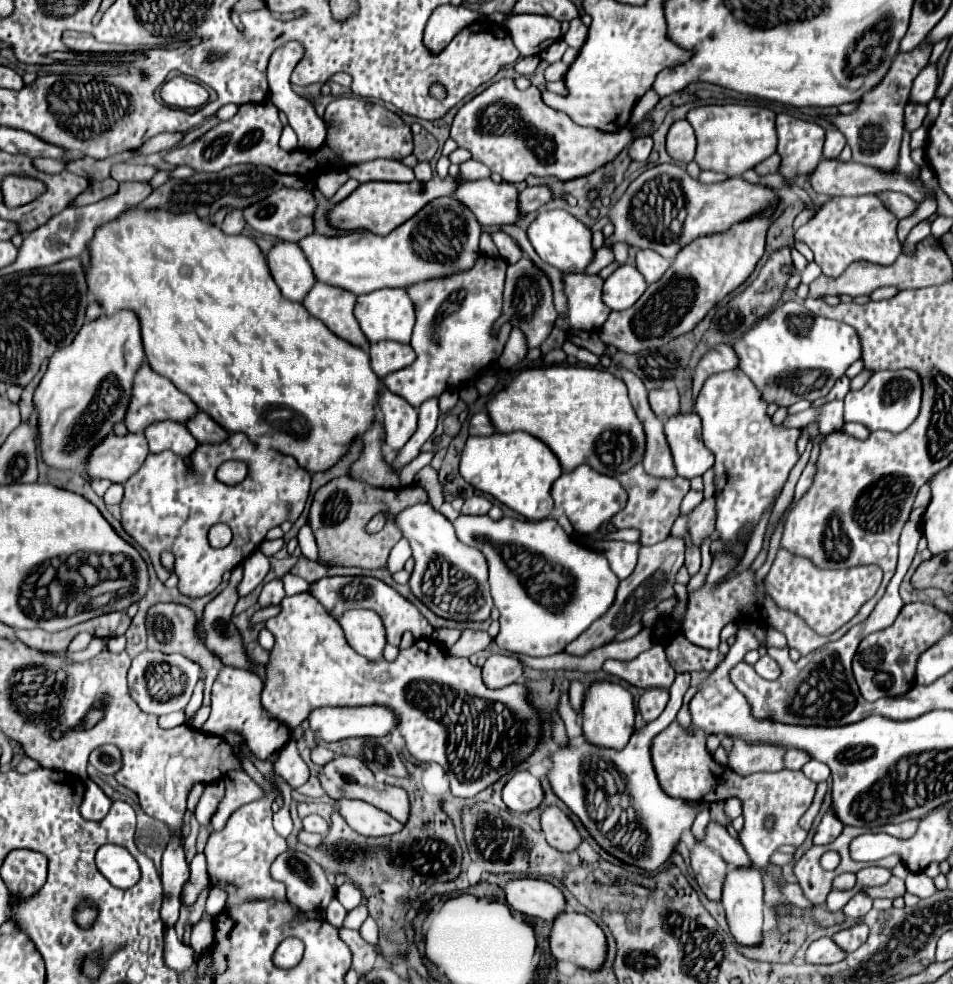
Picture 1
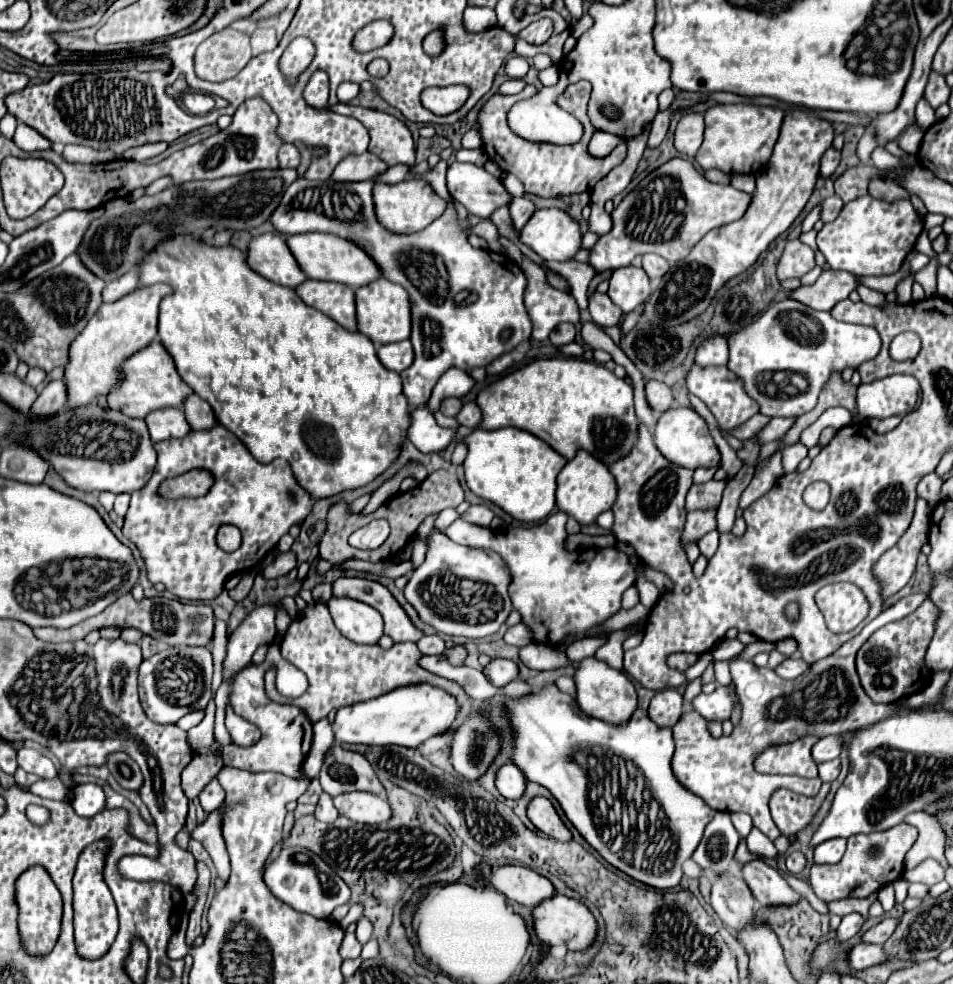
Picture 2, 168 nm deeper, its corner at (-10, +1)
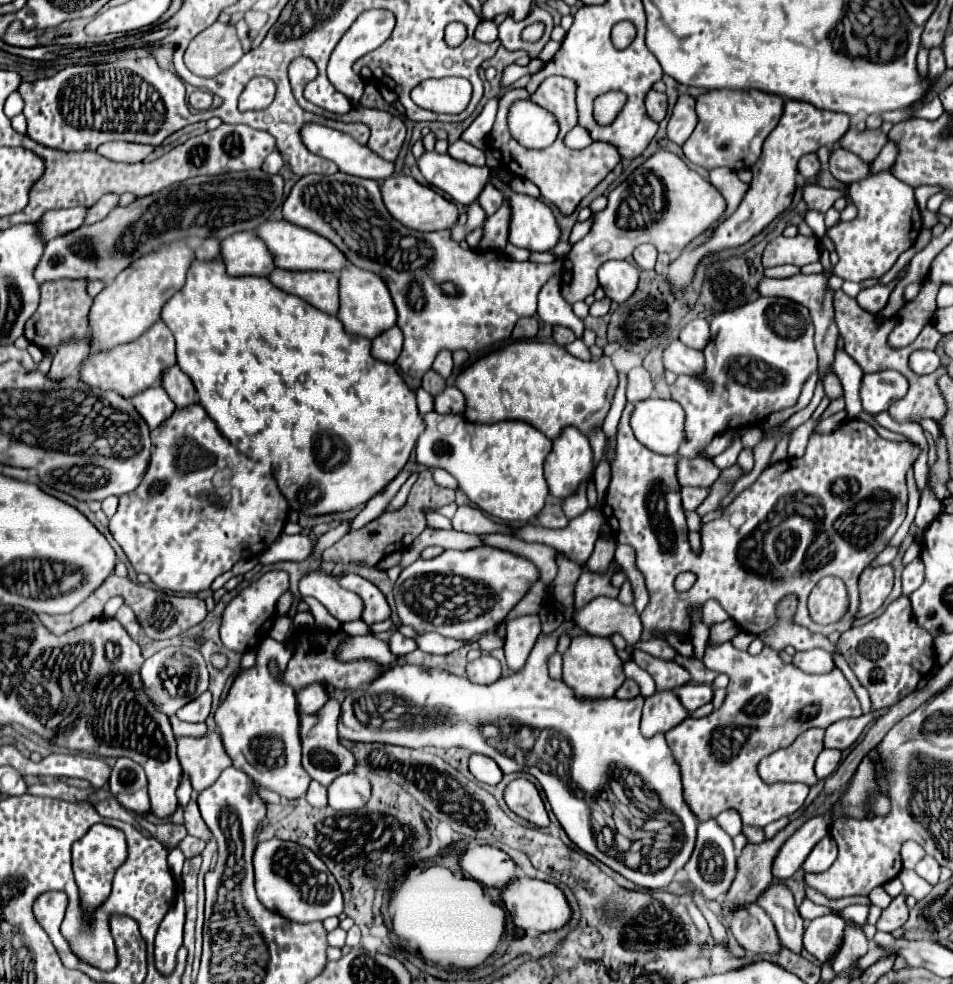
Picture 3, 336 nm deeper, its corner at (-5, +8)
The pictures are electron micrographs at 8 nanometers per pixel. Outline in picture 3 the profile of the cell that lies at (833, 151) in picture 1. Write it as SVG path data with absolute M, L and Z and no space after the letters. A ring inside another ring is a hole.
M809 153L809 155L801 157L797 169L799 169L799 175L803 175L805 179L811 179L811 177L819 175L819 171L821 171L821 163L819 163L819 159L817 159L815 153Z

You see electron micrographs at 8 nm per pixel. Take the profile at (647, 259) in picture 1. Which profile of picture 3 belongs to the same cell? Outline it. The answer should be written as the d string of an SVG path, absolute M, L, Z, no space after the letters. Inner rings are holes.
M643 243L633 251L633 259L641 269L653 269L657 261L657 249L651 243Z

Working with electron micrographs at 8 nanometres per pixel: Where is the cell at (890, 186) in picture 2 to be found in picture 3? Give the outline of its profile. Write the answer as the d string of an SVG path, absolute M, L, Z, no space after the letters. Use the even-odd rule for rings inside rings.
M835 149L835 151L831 151L831 157L829 157L829 171L835 179L843 181L845 185L851 185L869 175L869 165L863 163L851 151Z

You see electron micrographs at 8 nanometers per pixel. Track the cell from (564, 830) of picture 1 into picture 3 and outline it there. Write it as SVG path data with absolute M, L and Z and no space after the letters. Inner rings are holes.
M525 777L513 779L505 787L505 803L513 813L523 817L525 821L529 821L537 827L549 827L549 817L547 817L543 801L541 801L541 795L529 779L525 779Z

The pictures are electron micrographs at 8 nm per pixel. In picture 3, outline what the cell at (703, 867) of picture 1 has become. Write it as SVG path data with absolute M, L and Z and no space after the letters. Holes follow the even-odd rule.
M747 905L745 909L737 909L731 915L729 931L745 951L751 951L755 955L777 955L781 949L781 941L777 937L773 921L759 905Z

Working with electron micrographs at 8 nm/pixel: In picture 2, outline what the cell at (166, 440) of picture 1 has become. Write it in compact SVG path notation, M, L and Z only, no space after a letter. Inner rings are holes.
M182 408L156 410L146 418L146 424L154 442L170 440L170 438L184 438L190 432L190 424L186 422Z

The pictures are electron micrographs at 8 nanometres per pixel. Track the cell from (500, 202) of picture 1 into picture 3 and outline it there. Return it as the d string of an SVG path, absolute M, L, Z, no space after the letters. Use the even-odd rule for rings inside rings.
M425 151L417 159L417 167L429 185L441 189L461 205L477 201L489 179L487 167L467 165L463 161L455 161L447 153L441 155L437 151Z

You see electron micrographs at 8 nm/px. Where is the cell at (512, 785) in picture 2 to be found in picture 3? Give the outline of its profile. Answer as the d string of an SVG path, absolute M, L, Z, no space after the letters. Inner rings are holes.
M477 753L469 757L469 771L477 781L487 783L487 785L497 785L503 777L501 769L495 765L493 759L485 755L477 755Z

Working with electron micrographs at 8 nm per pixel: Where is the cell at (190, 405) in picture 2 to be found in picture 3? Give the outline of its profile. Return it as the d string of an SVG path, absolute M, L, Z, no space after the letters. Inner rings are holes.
M177 365L167 369L167 373L163 373L161 387L167 391L167 395L177 407L187 407L197 401L197 393L191 379L187 379L187 375Z

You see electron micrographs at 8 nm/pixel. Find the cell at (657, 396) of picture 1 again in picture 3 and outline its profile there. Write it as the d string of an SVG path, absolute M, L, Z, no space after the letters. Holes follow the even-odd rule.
M633 367L627 373L627 401L639 403L649 397L653 397L653 383L649 371L643 367Z

